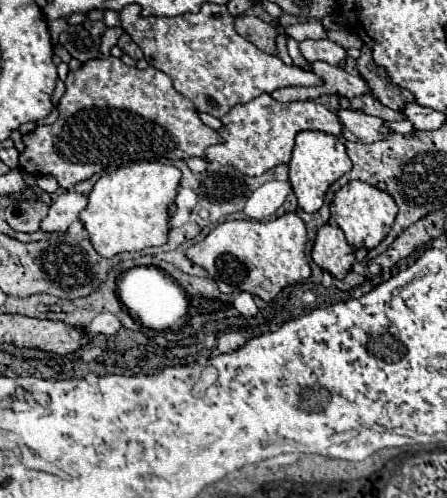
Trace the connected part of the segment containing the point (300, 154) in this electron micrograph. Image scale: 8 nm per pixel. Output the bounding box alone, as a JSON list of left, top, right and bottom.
[290,130,352,212]

